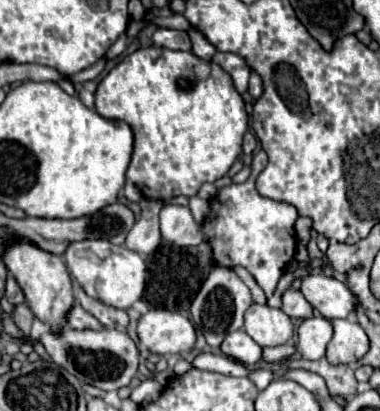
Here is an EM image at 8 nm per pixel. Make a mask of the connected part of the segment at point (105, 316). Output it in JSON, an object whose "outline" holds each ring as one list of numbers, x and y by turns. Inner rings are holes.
{"outline":[[74,282,74,298,80,302,80,306,94,314,98,318,98,322,102,322,102,326,106,328,116,328,116,330,126,330,128,328,128,312,126,310,120,310,120,308,114,308,114,306,106,306,94,298,90,298,80,286,78,282]]}

